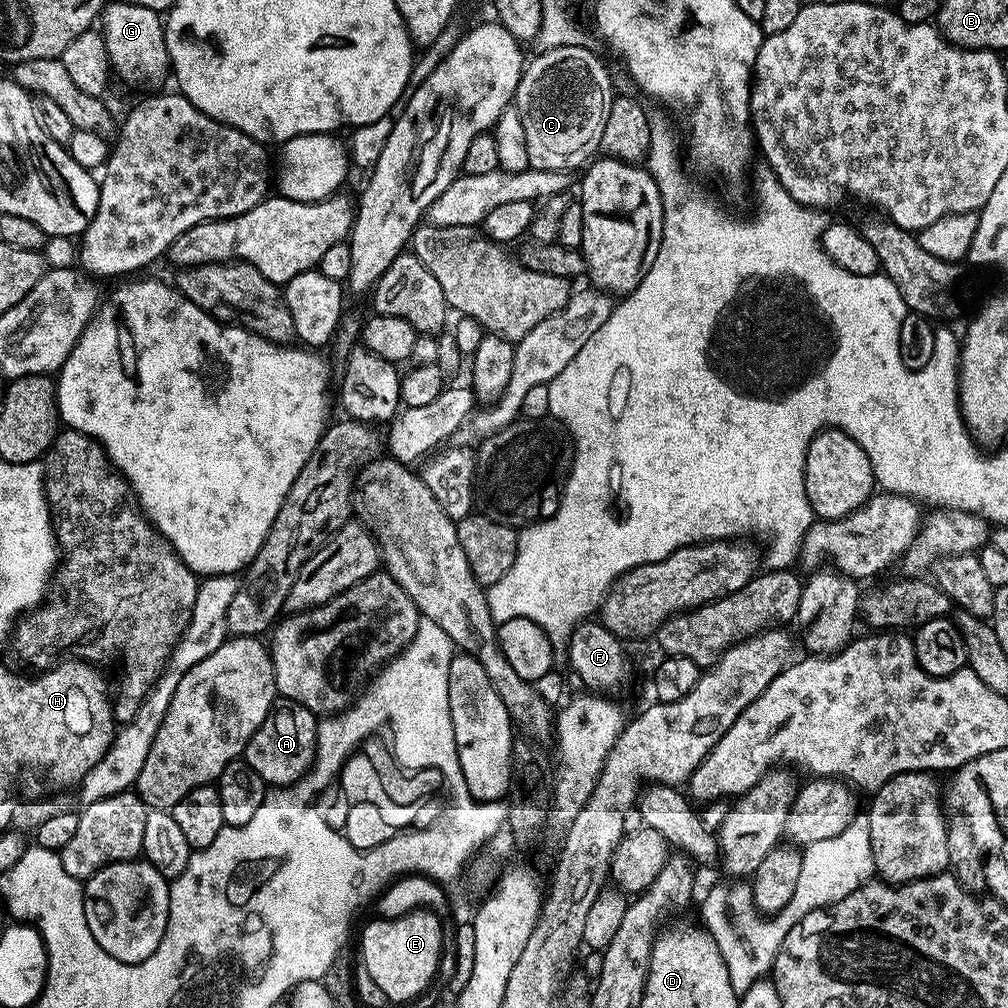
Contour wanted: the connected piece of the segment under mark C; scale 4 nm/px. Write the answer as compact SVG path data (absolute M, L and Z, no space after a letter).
M559 44L557 48L546 48L536 56L527 61L524 72L520 75L520 81L516 87L514 97L514 107L518 114L522 114L522 126L526 129L526 154L530 154L530 165L538 170L564 171L583 169L597 155L600 143L602 142L602 130L606 130L606 118L614 99L612 92L612 80L608 77L608 72L604 69L604 64L588 49L584 44Z

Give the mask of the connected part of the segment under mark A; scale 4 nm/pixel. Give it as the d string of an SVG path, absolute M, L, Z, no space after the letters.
M277 699L260 729L248 740L242 758L254 766L254 770L258 770L265 785L286 788L290 784L297 784L316 759L317 727L317 713L306 710L306 706L293 700Z

